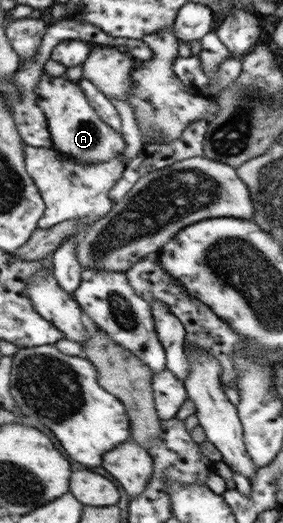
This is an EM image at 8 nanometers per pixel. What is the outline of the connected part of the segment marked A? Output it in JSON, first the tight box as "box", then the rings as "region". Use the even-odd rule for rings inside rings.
{"box":[35,73,126,162],"region":[[[42,73],[40,85],[36,86],[35,94],[38,99],[36,105],[41,108],[47,119],[47,126],[52,137],[52,151],[66,154],[77,162],[103,162],[123,153],[126,143],[122,133],[104,123],[98,117],[96,110],[89,104],[82,88],[74,81],[67,79],[66,75],[52,77]]]}

